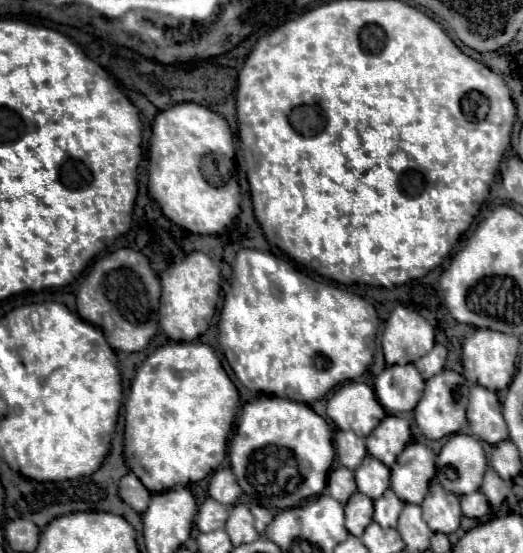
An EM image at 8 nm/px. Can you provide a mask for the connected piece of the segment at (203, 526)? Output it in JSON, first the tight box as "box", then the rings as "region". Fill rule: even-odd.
{"box":[195,498,227,532],"region":[[[205,498],[205,502],[199,506],[199,512],[195,516],[195,524],[201,532],[211,532],[223,528],[227,522],[227,508],[213,498]]]}

